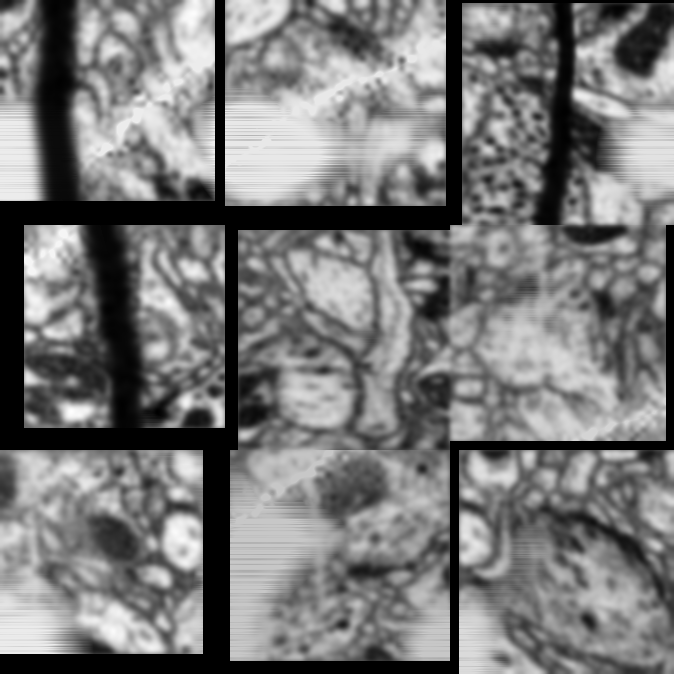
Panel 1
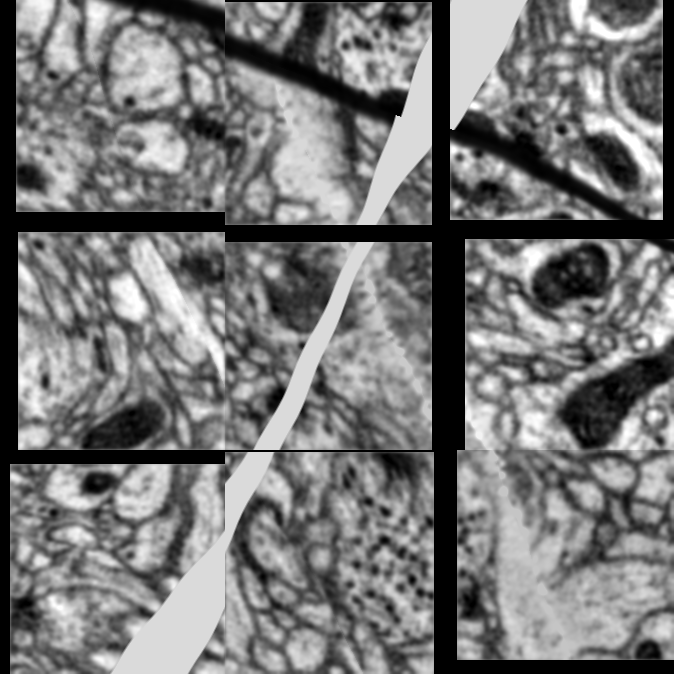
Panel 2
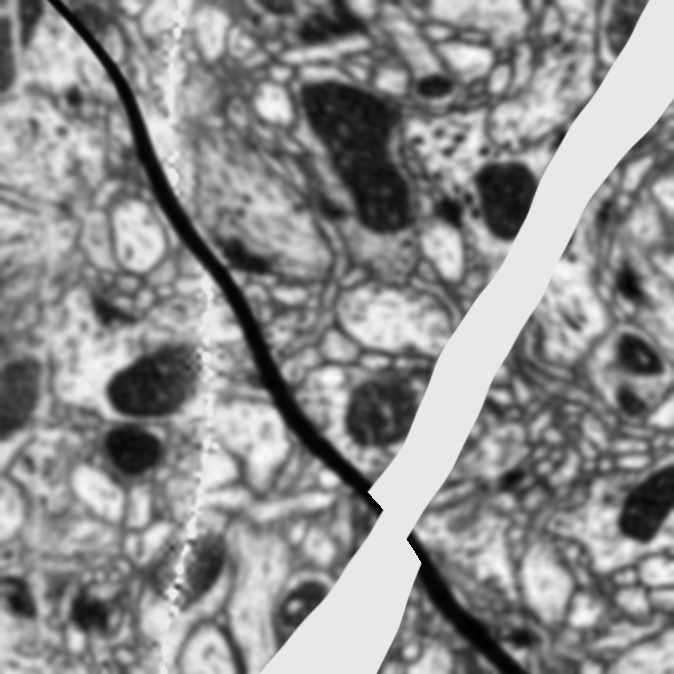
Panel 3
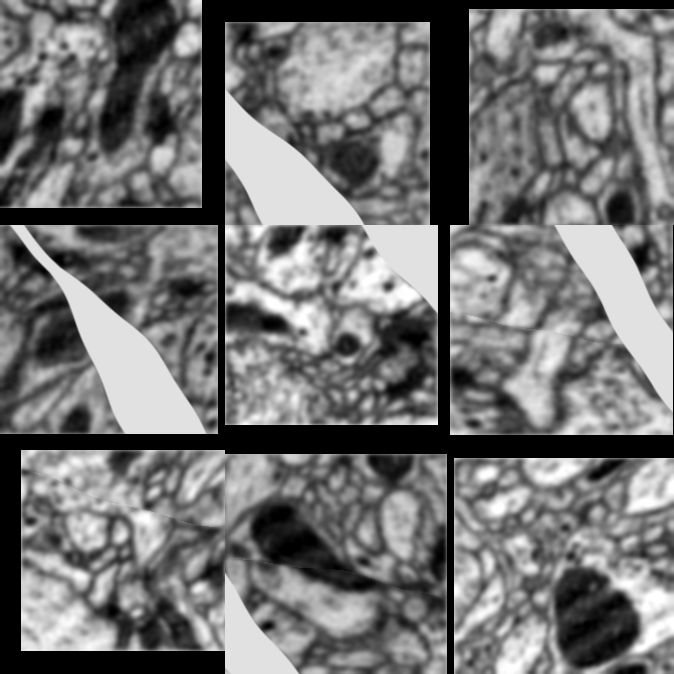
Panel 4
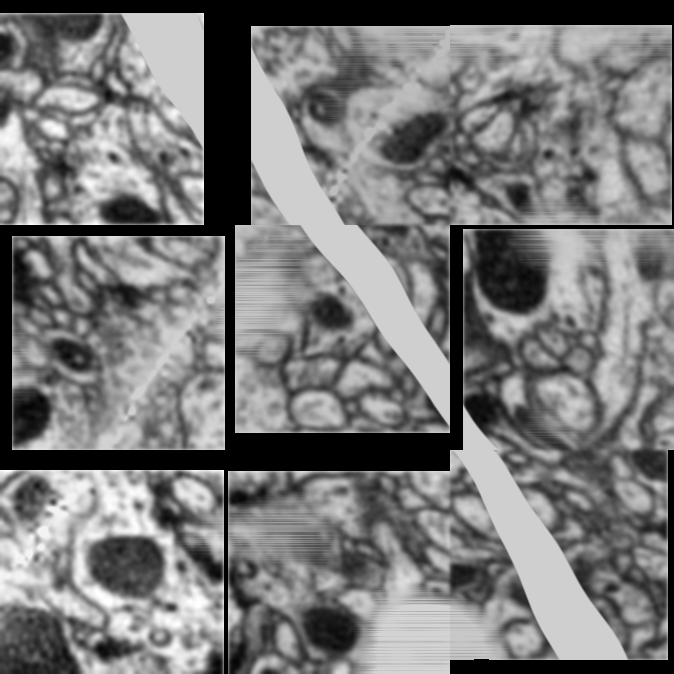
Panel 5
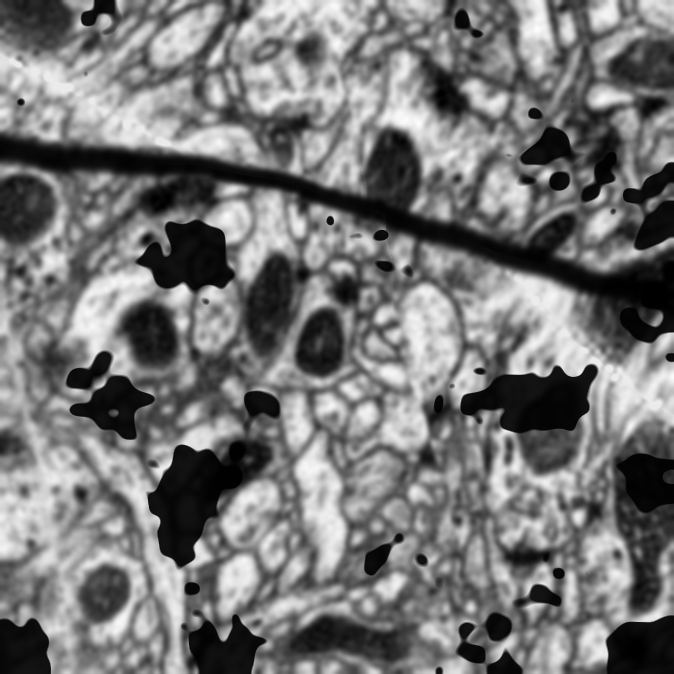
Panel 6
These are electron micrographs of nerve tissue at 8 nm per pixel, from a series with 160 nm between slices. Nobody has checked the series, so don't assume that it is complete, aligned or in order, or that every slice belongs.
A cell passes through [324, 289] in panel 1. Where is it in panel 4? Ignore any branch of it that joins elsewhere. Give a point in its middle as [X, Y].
[515, 658]

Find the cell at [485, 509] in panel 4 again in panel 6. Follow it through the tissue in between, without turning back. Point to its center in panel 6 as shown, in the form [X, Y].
[330, 410]

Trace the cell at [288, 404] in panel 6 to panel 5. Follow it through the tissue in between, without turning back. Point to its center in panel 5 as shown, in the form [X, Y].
[376, 403]

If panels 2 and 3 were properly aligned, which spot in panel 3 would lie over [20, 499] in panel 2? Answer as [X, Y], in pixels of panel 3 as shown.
[115, 651]

